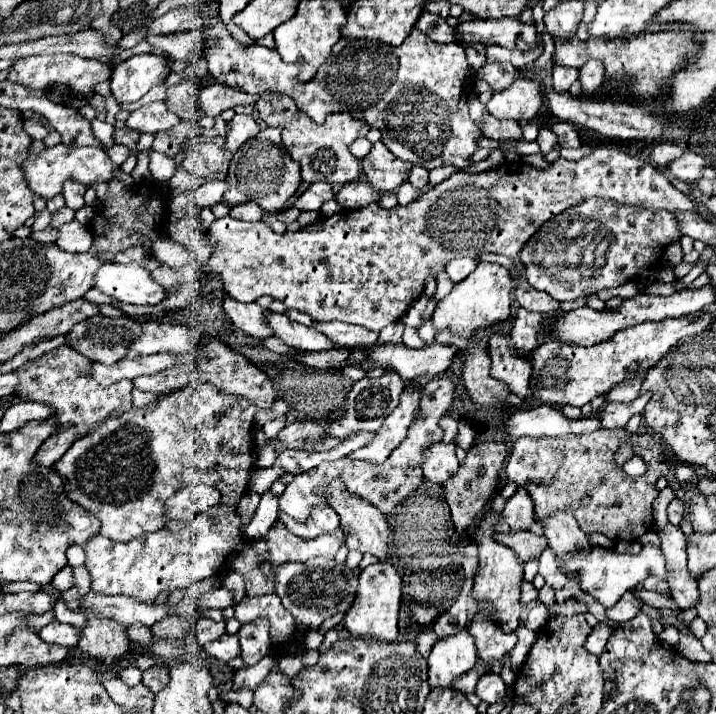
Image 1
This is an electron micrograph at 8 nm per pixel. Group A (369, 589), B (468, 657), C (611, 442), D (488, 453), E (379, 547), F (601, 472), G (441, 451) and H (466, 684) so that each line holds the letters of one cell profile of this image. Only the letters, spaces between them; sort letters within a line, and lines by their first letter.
A
B
C F
D
E
G
H

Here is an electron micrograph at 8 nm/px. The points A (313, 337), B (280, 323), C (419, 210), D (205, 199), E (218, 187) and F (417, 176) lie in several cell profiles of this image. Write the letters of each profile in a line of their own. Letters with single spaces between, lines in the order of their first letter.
A B
C
D E
F

